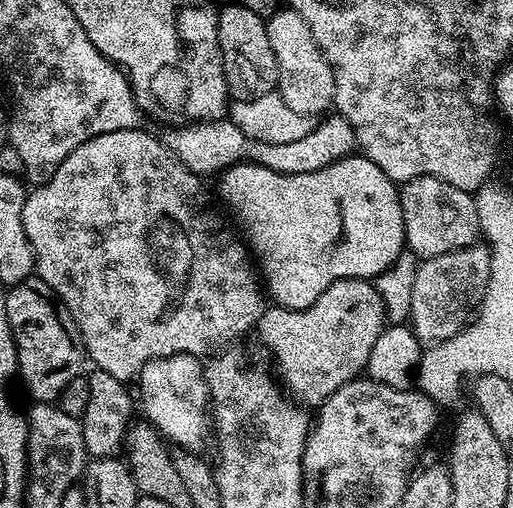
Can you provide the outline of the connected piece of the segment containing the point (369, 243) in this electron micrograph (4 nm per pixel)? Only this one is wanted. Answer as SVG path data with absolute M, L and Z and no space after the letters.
M350 155L343 158L342 161L331 163L319 171L307 171L303 175L279 175L279 171L267 171L267 167L254 165L251 161L243 161L239 165L232 165L230 169L224 170L220 174L221 197L225 200L225 205L231 212L237 216L237 221L241 224L240 232L259 266L260 276L267 286L267 293L270 298L273 297L278 306L283 309L306 309L331 287L331 283L342 281L343 279L376 279L381 273L387 271L399 258L401 252L407 249L405 244L405 228L403 227L403 207L401 206L401 194L399 192L398 182L392 179L371 159L363 155Z

